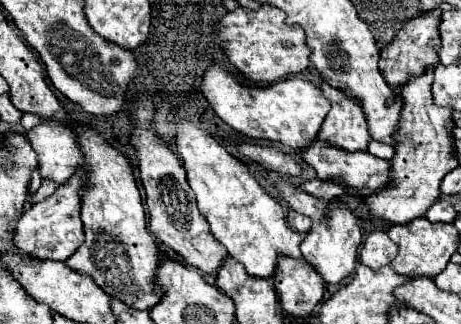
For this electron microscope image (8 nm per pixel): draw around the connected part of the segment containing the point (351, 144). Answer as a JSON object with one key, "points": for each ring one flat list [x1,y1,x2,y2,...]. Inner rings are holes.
{"points":[[327,81,321,83,321,91,331,101,331,111,327,113,317,137,345,151,365,151,371,135,359,101,347,99,343,91,335,91]]}

